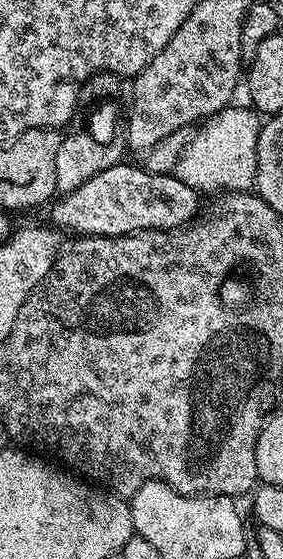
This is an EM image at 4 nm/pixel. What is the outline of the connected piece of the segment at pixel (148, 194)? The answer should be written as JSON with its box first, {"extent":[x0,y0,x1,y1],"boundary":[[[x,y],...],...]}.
{"extent":[49,162,199,236],"boundary":[[[123,162],[108,170],[100,170],[96,178],[88,178],[84,186],[65,193],[49,205],[49,223],[63,233],[78,236],[127,236],[130,232],[170,232],[173,228],[184,228],[199,215],[199,193],[192,186],[180,182],[177,174],[156,174],[144,166]]]}

